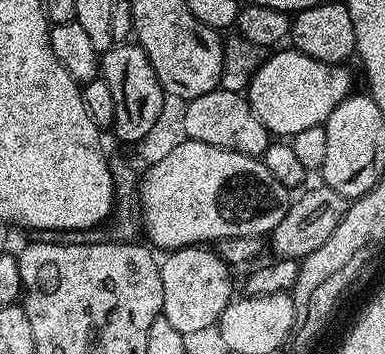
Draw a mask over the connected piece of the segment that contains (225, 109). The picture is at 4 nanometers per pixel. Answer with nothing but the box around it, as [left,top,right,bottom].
[184,89,271,155]

